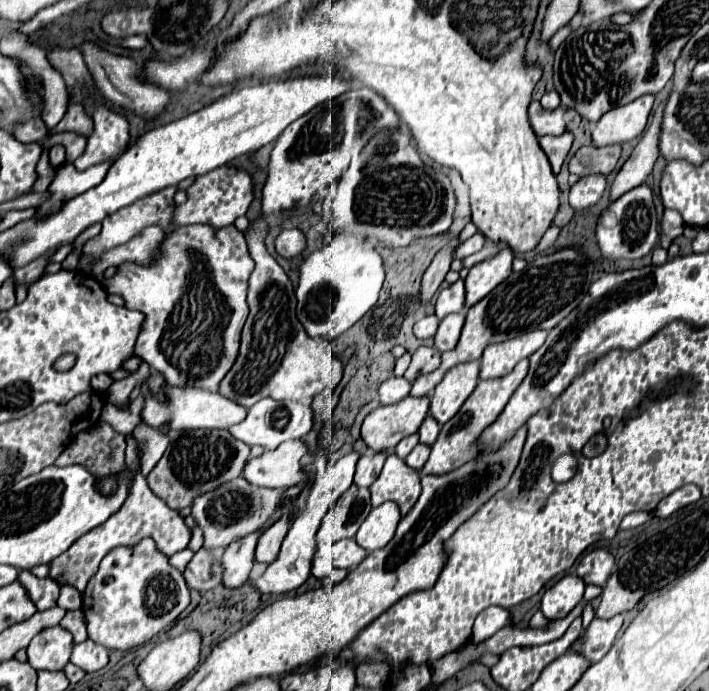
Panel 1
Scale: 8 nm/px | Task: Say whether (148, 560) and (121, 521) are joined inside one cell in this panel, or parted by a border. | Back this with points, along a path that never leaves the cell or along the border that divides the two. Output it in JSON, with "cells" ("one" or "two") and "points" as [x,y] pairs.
{"cells":"two","points":[[94,577],[99,570],[101,561],[111,551],[122,546],[137,546],[146,538],[153,539],[158,554],[163,554],[168,558]]}

